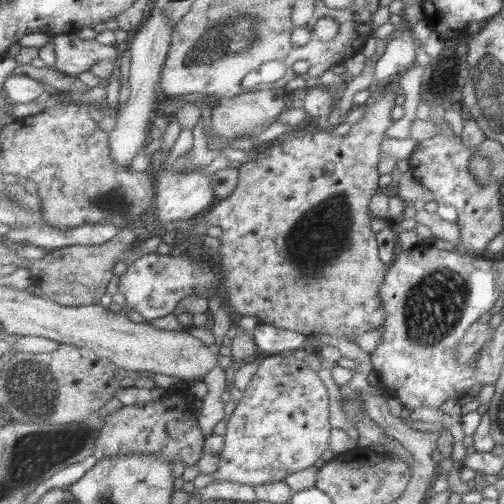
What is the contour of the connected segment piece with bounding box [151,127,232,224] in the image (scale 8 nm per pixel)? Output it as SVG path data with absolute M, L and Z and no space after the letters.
M181 127L180 132L181 134L179 134L175 146L172 146L169 149L169 158L167 158L167 162L165 162L165 168L163 168L161 173L156 175L158 184L156 187L156 202L154 203L154 214L151 224L153 224L153 222L161 222L164 224L164 222L182 221L187 219L193 220L201 217L218 201L215 197L215 186L213 186L211 178L213 178L219 170L225 170L232 166L229 159L221 154L213 163L211 163L211 166L207 166L205 170L198 169L195 172L173 173L171 168L173 168L173 165L178 158L193 147L193 131Z

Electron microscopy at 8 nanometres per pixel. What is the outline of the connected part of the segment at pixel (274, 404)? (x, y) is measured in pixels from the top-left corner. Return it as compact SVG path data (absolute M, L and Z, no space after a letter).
M290 353L265 357L235 411L227 418L225 450L213 481L235 481L256 487L281 482L293 473L311 468L327 450L332 435L329 394L317 371Z

